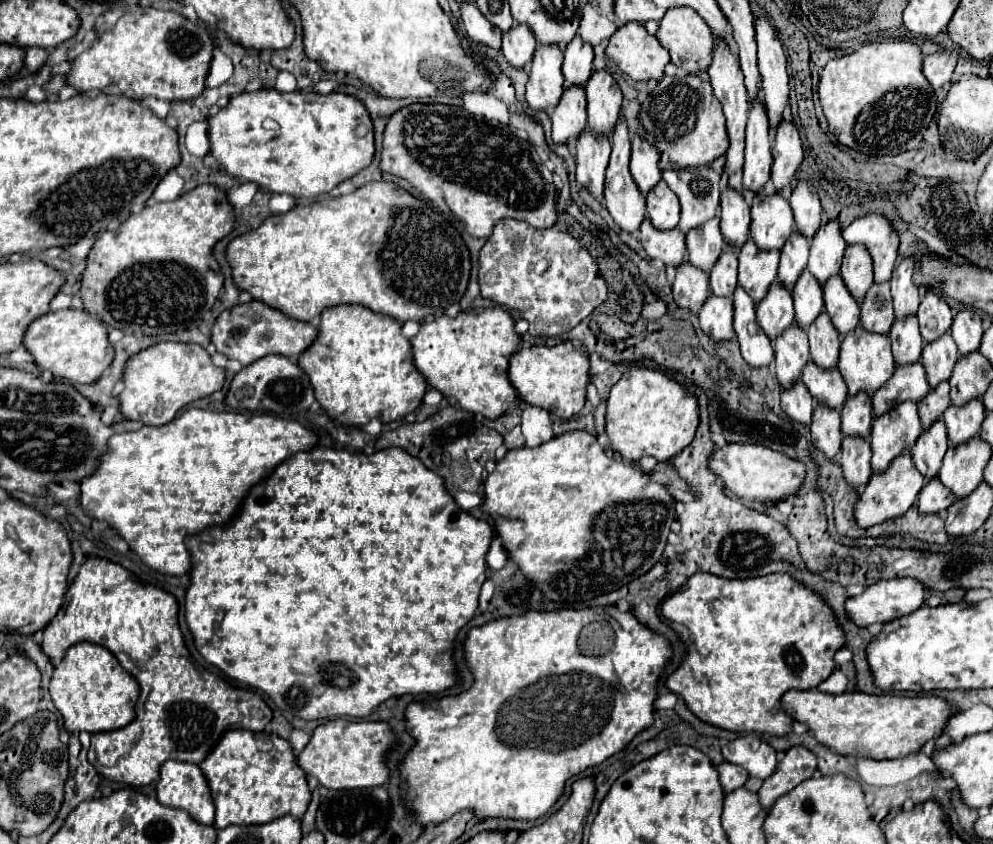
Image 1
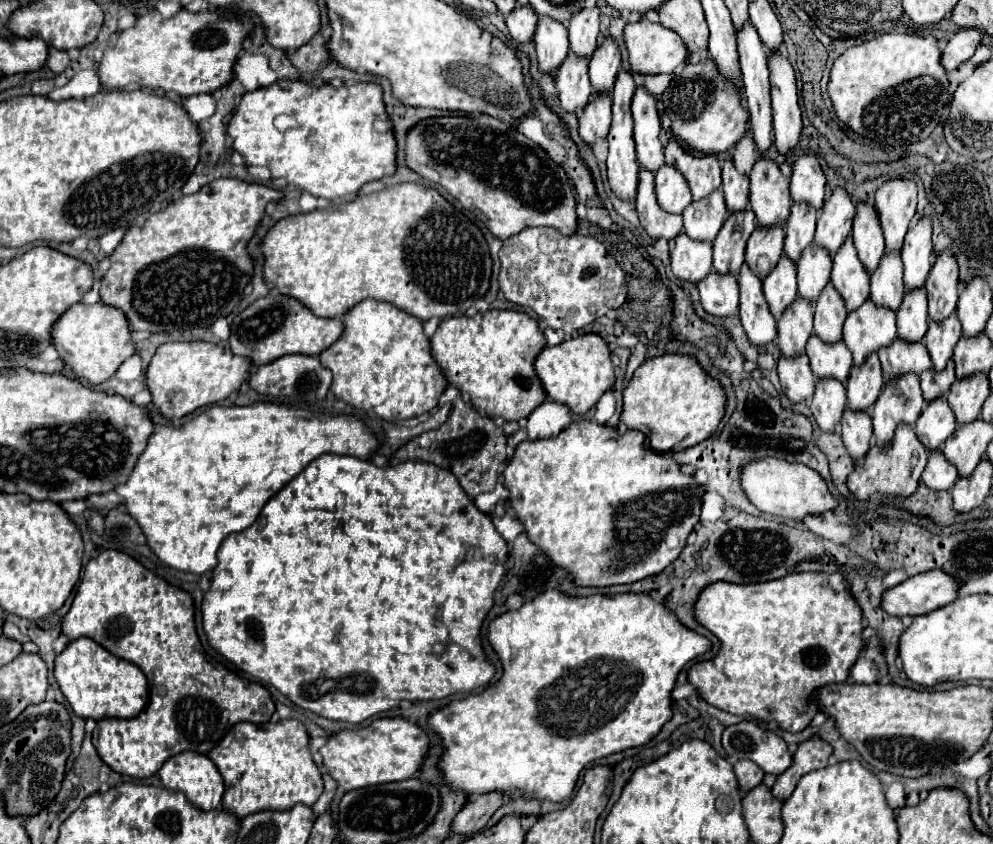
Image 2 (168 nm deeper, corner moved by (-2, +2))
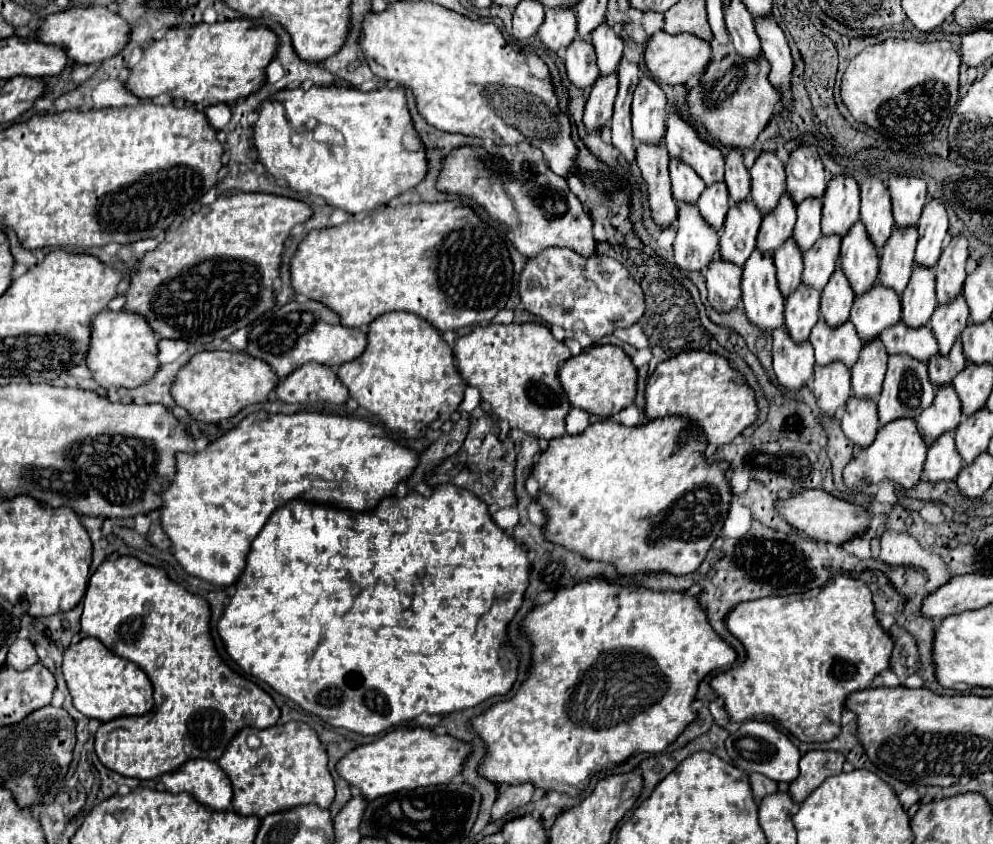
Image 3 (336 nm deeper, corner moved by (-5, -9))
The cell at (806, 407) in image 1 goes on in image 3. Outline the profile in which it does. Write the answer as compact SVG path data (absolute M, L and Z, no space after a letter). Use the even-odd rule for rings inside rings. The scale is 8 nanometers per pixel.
M783 327L773 331L773 371L791 393L801 391L813 379L815 359L811 343L793 343Z

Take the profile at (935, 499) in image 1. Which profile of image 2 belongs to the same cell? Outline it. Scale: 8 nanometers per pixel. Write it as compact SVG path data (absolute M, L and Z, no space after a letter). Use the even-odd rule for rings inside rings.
M932 450L928 454L928 464L922 472L922 482L932 490L950 490L958 480L956 466L946 460L942 450Z

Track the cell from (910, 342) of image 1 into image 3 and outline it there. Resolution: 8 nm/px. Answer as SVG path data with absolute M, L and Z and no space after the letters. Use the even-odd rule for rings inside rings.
M913 267L907 291L901 295L901 319L911 329L927 327L937 307L935 301L935 271L925 267Z

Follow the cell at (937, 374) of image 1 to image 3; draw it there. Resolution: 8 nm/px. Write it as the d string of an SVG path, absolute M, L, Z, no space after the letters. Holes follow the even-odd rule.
M957 297L957 301L935 309L929 325L939 343L939 355L949 355L953 343L959 339L967 323L969 323L969 309L963 297Z

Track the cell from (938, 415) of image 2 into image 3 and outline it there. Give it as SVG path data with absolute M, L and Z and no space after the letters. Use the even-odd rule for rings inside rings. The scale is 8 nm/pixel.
M951 385L939 387L929 409L925 409L917 419L917 429L921 439L931 445L939 435L953 433L961 419L961 403Z

